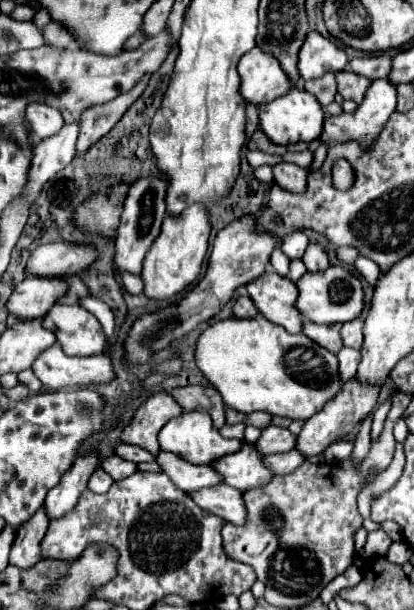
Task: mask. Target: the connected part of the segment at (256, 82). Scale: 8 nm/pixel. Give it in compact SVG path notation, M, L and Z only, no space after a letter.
M258 47L248 51L238 63L240 95L246 103L262 105L284 95L292 89L290 79L284 75L280 63L272 55L264 55Z

